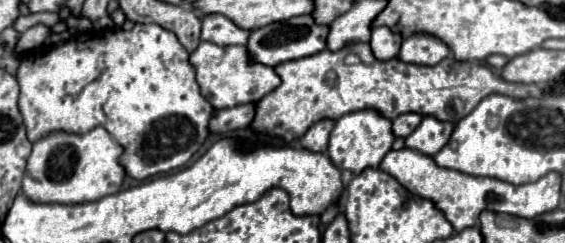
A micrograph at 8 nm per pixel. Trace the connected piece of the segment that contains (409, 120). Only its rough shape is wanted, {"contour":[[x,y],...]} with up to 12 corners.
{"contour":[[405,113],[393,119],[393,135],[409,137],[421,115]]}

